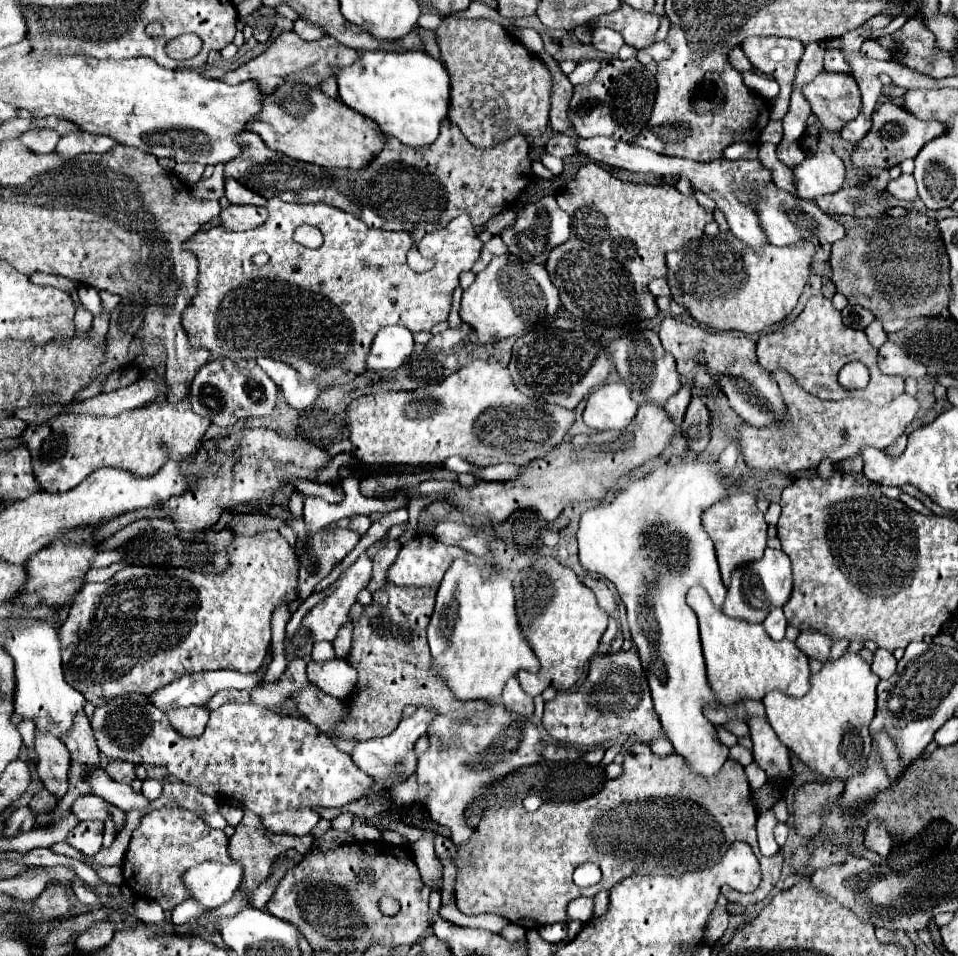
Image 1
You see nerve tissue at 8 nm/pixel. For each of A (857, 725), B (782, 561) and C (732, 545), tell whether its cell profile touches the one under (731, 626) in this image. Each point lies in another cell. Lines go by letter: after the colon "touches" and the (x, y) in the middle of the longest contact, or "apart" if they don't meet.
A: touches (787, 694)
B: touches (739, 618)
C: apart

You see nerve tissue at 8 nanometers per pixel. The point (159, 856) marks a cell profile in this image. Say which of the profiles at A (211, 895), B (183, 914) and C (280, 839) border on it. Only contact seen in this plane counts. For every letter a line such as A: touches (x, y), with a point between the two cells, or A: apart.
A: touches (199, 864)
B: touches (179, 904)
C: touches (229, 850)

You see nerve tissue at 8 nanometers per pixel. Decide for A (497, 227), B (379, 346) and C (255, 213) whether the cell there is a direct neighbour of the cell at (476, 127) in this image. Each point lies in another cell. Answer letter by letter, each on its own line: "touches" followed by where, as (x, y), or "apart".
A: apart
B: apart
C: apart

